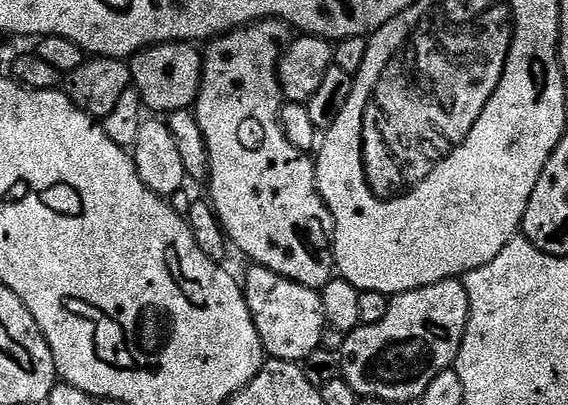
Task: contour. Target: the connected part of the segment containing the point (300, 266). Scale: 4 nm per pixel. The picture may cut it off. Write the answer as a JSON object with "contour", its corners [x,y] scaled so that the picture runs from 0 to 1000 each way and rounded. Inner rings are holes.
{"contour":[[[461,47],[398,86],[382,86],[356,126],[359,178],[342,272],[363,338],[370,398],[364,489],[394,558],[407,607],[444,640],[437,644],[449,657],[467,659],[525,704],[562,719],[588,686],[592,669],[588,600],[579,570],[585,528],[556,454],[555,400],[511,358],[493,306],[493,269],[504,252],[493,217],[493,138],[509,104],[511,69],[489,47]]]}

